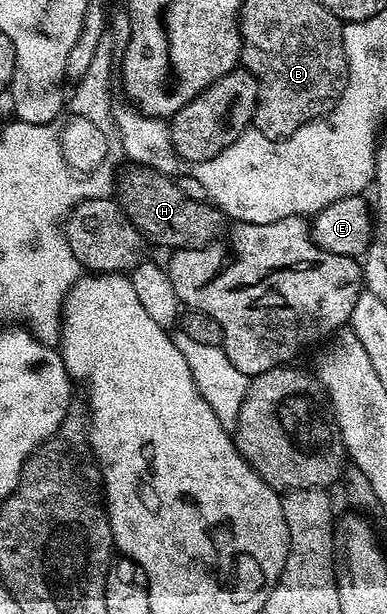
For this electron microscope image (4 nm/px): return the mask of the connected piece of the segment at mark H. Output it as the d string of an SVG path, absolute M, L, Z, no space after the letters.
M140 163L137 169L128 169L118 181L118 201L124 213L131 218L134 227L156 245L172 245L171 247L208 247L216 236L226 229L226 217L221 210L208 201L186 199L182 191L178 191L175 180L169 174L158 169L150 169L147 164Z

